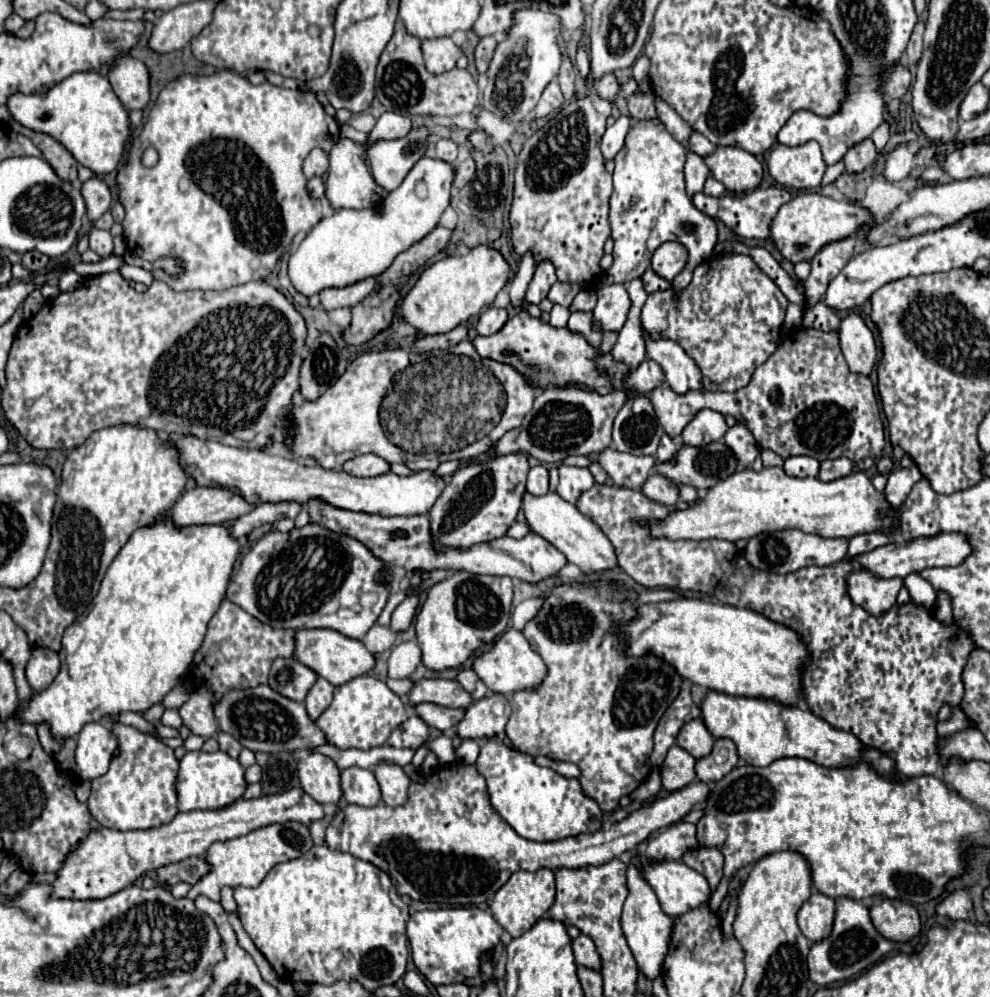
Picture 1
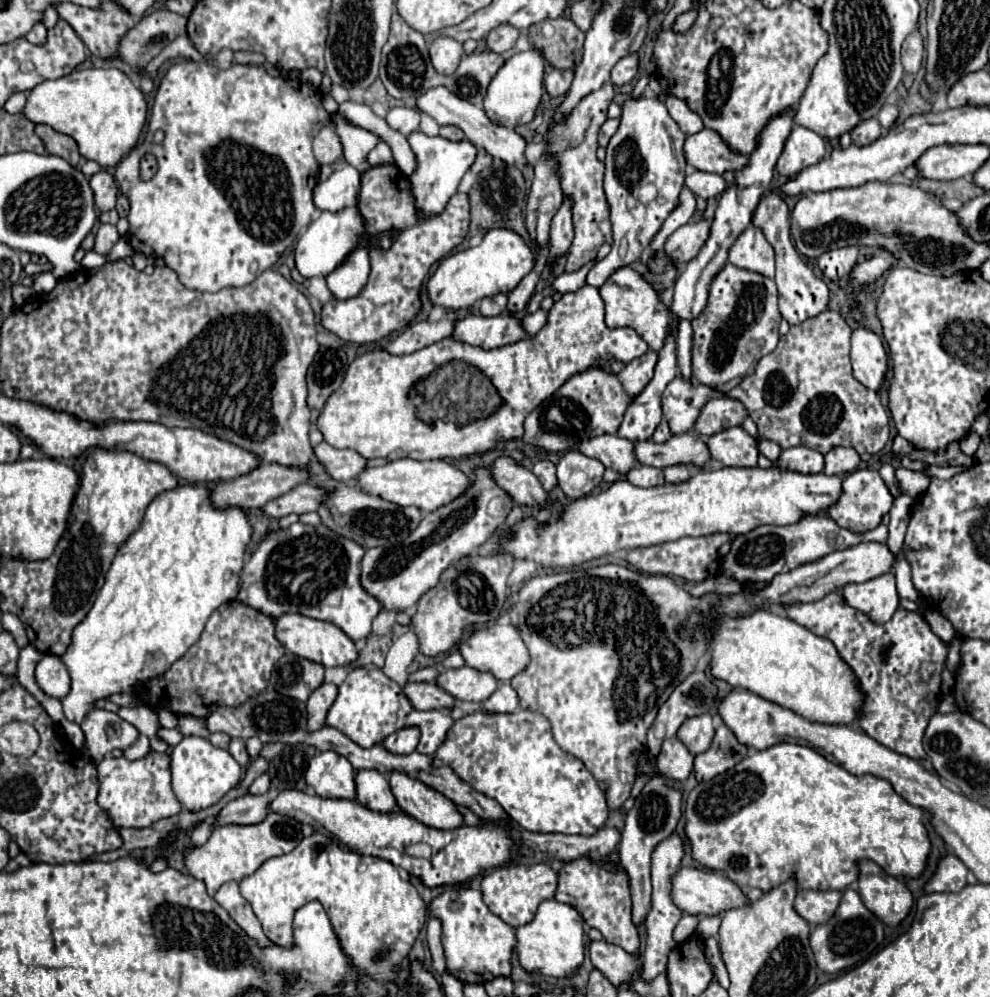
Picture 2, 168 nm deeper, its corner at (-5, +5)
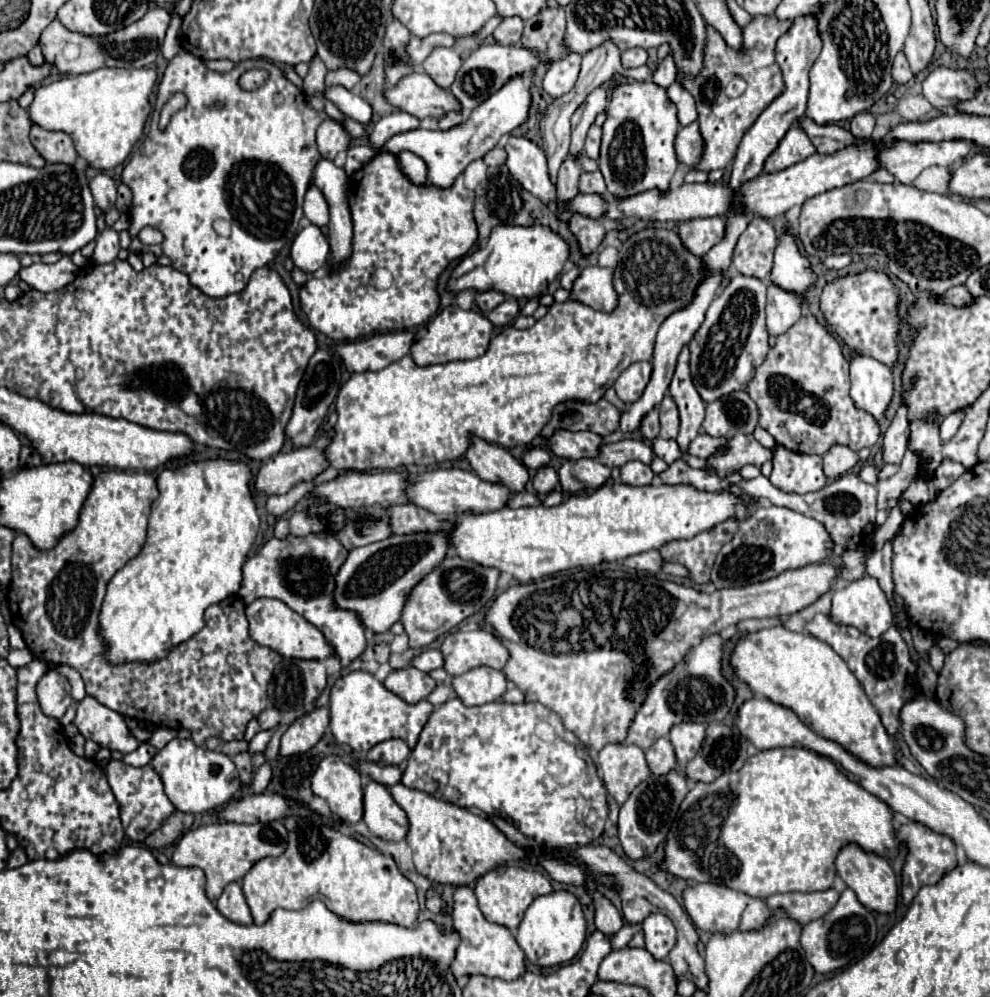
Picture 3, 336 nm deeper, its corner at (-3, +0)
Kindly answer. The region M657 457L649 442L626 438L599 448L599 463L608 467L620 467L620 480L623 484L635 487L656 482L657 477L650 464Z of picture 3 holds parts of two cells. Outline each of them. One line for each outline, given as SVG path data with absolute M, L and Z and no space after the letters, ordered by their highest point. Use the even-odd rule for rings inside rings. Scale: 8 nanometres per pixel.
M626 438L613 444L604 444L599 448L599 463L608 467L622 467L627 462L639 460L650 465L657 457L649 442L637 439Z
M634 460L620 467L620 480L623 484L640 487L653 484L656 482L657 477L650 465Z

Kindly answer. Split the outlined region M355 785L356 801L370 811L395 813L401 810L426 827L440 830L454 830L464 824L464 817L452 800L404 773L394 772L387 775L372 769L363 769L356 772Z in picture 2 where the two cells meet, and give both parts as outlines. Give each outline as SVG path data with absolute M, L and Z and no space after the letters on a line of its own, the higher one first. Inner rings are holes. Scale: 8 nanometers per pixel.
M372 769L356 772L356 801L377 813L395 813L400 807L394 797L387 774Z
M404 773L388 775L391 791L400 810L426 827L454 830L464 824L464 817L453 801L439 791Z

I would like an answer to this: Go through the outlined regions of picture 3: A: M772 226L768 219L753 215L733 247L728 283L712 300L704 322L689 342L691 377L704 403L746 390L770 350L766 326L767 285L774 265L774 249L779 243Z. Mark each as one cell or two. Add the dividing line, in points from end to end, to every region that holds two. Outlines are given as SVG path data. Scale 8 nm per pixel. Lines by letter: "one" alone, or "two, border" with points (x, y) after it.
A: two, border (732, 272), (737, 271), (744, 275), (758, 277), (767, 281)

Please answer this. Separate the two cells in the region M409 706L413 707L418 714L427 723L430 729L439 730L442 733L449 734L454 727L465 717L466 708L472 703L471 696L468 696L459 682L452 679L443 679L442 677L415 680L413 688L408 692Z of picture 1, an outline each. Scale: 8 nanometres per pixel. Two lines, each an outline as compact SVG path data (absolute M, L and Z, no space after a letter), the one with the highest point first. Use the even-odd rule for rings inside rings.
M442 677L415 680L408 696L409 706L413 708L419 704L430 703L447 708L466 709L472 703L471 696L460 687L458 681Z
M430 703L419 704L414 709L430 729L439 730L446 734L449 734L463 720L466 711L463 708L447 708Z

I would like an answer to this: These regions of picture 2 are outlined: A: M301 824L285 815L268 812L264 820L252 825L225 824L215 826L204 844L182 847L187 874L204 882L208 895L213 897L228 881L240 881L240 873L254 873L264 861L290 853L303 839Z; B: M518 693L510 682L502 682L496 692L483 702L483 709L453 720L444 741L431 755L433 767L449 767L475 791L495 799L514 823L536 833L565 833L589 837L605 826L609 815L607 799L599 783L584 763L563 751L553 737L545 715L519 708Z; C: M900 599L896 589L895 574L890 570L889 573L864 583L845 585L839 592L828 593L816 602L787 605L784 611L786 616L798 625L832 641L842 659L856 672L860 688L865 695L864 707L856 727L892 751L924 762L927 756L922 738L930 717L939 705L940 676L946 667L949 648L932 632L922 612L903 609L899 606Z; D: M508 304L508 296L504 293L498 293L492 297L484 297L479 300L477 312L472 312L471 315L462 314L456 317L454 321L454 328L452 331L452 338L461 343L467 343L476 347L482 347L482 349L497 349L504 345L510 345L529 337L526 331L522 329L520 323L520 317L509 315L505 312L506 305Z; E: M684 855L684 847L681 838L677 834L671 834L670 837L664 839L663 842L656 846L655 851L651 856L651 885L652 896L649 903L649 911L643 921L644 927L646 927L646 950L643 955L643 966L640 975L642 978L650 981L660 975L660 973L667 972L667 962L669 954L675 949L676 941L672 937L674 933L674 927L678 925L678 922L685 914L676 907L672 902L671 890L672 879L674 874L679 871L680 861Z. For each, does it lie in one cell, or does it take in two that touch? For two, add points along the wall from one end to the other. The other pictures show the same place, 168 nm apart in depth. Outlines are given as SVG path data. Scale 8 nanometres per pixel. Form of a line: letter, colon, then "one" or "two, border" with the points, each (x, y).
A: one
B: two, border (519, 709), (511, 712), (483, 710)
C: two, border (840, 591), (852, 607), (879, 624), (888, 620), (899, 606)
D: two, border (477, 312), (486, 316), (504, 312)
E: one

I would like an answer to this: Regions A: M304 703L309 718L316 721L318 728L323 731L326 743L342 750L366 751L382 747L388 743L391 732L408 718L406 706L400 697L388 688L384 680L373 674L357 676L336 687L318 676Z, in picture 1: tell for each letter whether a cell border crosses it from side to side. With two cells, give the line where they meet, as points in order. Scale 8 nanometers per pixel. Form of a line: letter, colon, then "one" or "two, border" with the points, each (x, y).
A: two, border (336, 687), (333, 691), (332, 700), (316, 720)

